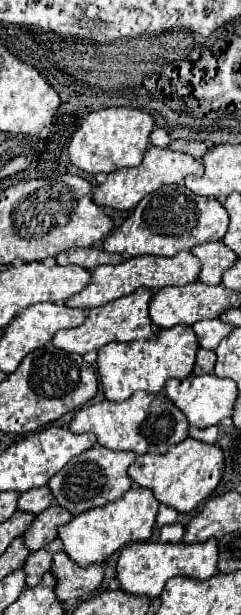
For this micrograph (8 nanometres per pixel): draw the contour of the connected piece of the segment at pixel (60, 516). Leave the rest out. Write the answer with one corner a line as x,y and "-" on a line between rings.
51,506
47,510
43,510
41,514
35,516
35,520
29,524
29,528
23,534
25,546
35,552
41,550
45,544
49,544
51,540
57,538
57,526
67,524
73,516
63,510
61,506

